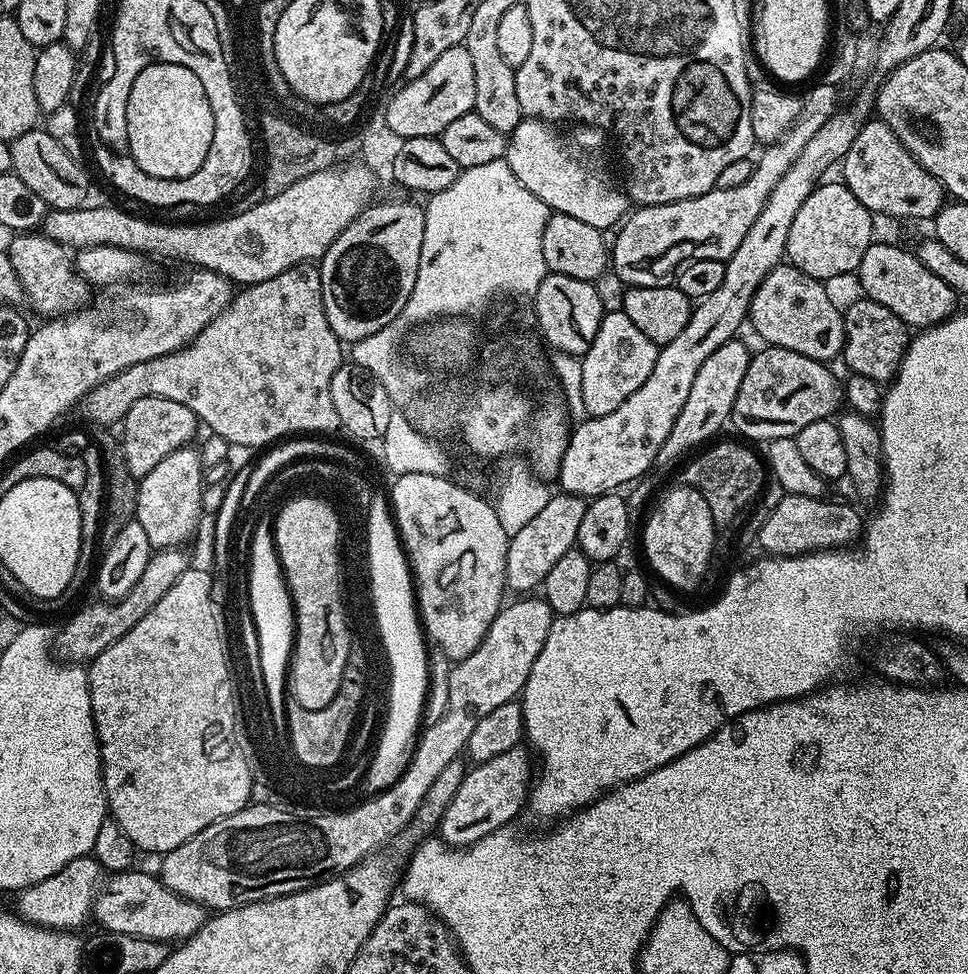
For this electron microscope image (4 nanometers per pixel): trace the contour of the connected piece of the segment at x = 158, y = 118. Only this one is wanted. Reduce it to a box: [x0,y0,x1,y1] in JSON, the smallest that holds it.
[126,63,216,180]

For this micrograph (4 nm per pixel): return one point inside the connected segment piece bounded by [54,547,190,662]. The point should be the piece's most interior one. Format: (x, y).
(88, 632)

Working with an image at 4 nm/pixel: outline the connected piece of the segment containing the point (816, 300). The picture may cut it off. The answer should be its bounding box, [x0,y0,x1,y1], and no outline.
[748,262,844,362]

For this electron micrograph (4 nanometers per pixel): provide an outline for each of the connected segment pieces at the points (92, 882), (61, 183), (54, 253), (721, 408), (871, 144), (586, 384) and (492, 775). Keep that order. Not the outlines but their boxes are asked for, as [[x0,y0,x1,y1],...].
[[14,854,102,930],[11,130,88,210],[6,230,90,318],[668,338,753,449],[842,118,946,220],[580,310,660,417],[438,746,534,848]]

